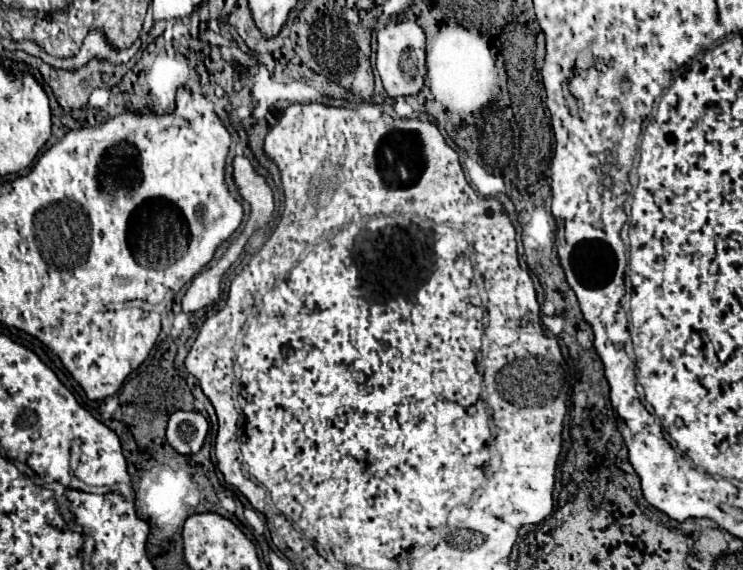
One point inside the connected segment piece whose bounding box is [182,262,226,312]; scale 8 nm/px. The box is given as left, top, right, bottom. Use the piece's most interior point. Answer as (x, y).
(205, 288)

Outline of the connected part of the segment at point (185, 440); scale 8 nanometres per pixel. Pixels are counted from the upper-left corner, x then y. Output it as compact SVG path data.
M174 412L166 426L166 442L184 456L196 454L206 438L208 422L200 412Z

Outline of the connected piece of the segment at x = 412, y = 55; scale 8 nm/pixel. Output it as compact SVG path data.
M412 20L390 22L384 32L378 32L378 54L376 54L376 70L382 78L384 90L390 98L398 96L414 96L424 88L426 78L426 52L424 52L424 32Z

